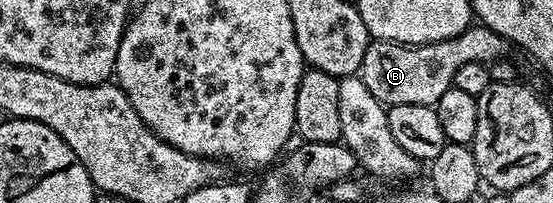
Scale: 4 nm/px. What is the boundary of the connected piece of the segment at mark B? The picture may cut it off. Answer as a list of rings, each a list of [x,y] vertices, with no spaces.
[[[481,22],[452,38],[431,44],[397,44],[391,40],[371,39],[360,75],[364,86],[368,86],[368,90],[372,90],[382,104],[434,106],[444,90],[454,87],[456,70],[473,60],[490,62],[505,57],[506,48],[508,41]]]

